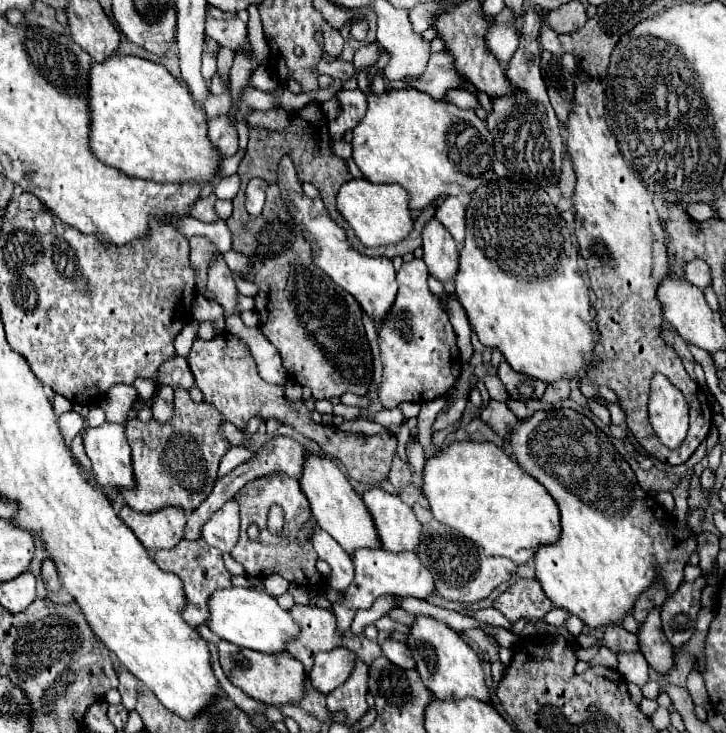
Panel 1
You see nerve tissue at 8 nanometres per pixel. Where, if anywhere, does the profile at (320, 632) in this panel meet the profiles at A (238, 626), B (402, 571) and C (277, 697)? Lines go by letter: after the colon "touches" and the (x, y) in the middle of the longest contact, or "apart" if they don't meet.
A: touches (298, 632)
B: touches (337, 622)
C: touches (298, 661)

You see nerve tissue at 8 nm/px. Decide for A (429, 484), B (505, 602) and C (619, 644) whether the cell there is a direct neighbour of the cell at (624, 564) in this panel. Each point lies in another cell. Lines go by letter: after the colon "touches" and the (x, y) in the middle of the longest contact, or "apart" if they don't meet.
A: touches (548, 493)
B: touches (544, 592)
C: touches (613, 624)

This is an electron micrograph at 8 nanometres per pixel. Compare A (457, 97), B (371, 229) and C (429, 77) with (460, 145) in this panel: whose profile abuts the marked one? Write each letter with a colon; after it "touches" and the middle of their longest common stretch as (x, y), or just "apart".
A: touches (458, 106)
B: touches (394, 183)
C: touches (427, 93)

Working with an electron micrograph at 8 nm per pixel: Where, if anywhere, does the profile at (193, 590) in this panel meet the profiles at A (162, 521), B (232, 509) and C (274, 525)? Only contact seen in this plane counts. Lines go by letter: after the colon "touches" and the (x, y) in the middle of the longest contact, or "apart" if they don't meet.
A: touches (167, 548)
B: touches (211, 545)
C: apart

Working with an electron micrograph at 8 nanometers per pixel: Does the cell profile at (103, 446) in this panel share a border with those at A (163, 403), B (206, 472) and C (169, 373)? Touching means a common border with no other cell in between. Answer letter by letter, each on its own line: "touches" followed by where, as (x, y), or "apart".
A: apart
B: touches (131, 460)
C: apart

